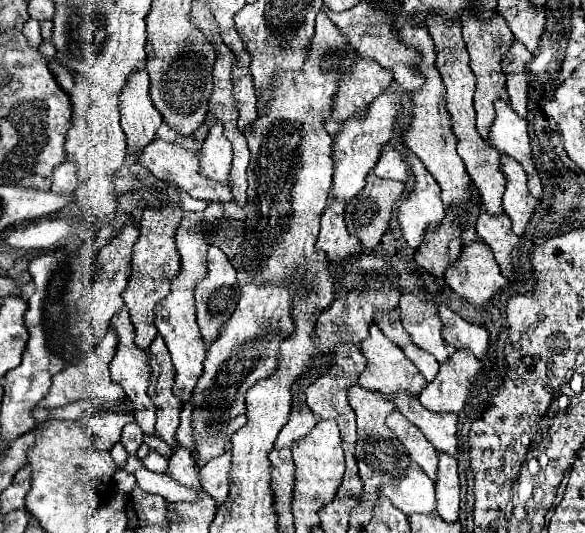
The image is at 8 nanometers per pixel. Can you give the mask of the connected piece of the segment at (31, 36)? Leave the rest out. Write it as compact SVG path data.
M31 18L25 23L23 34L28 43L34 48L38 48L43 40L40 23Z

